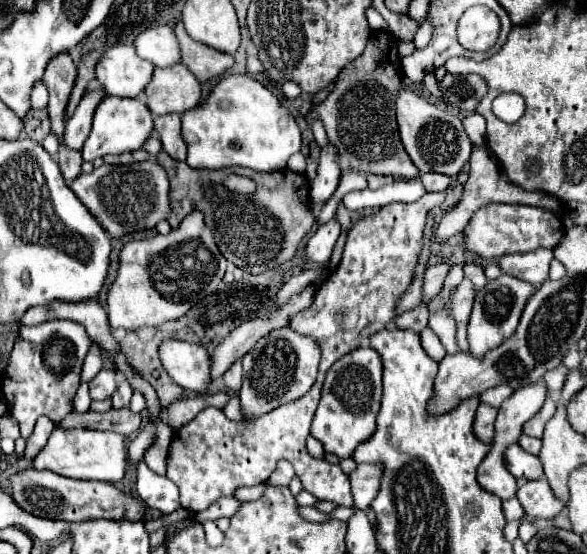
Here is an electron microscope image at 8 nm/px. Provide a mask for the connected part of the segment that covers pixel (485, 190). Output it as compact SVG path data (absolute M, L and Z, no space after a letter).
M474 147L472 151L472 159L470 159L470 179L464 185L464 193L460 197L460 201L448 211L444 213L444 219L440 221L438 229L436 229L436 241L446 241L448 237L452 237L454 233L460 233L466 223L470 221L472 213L476 209L480 209L482 205L488 203L520 203L520 205L532 205L532 207L540 207L540 209L548 209L548 211L560 211L560 201L548 193L540 193L540 191L524 191L522 187L514 185L512 181L506 179L506 175L502 173L502 169L498 169L498 161L490 155L488 149L482 147Z

